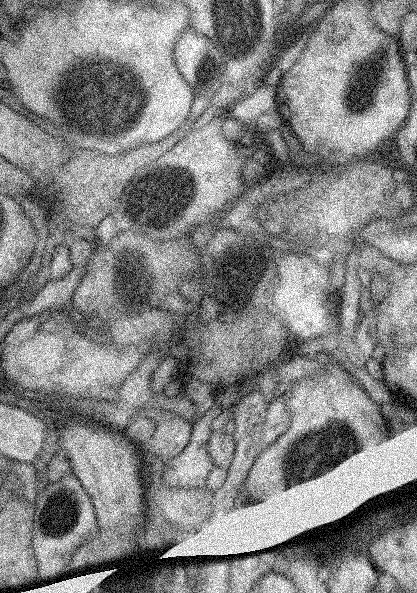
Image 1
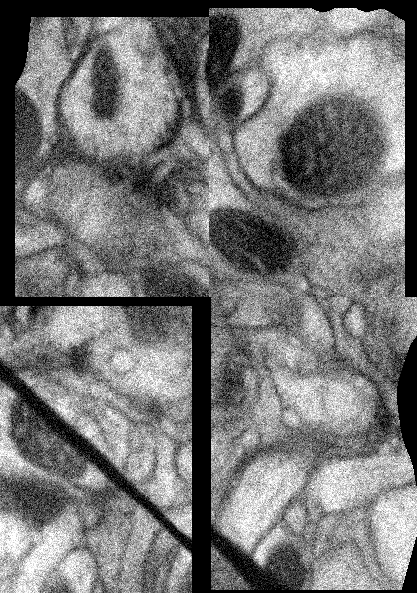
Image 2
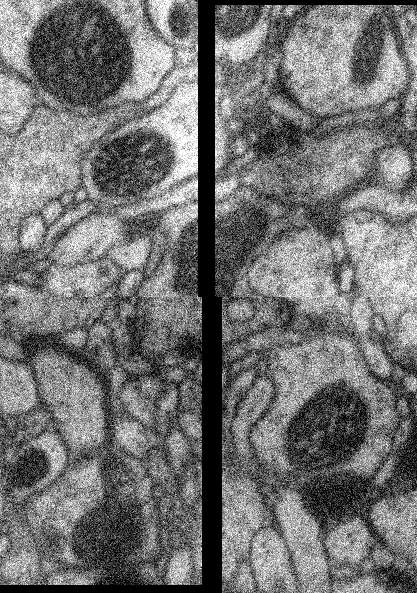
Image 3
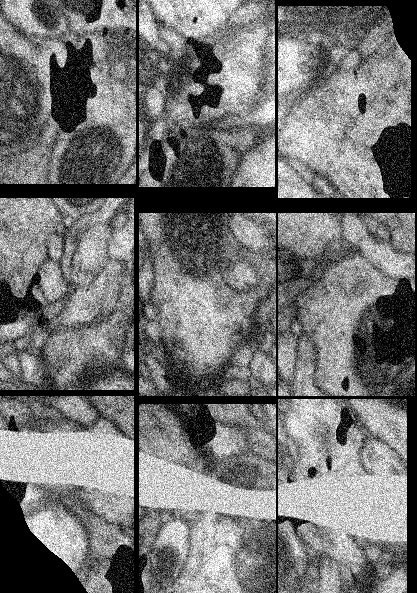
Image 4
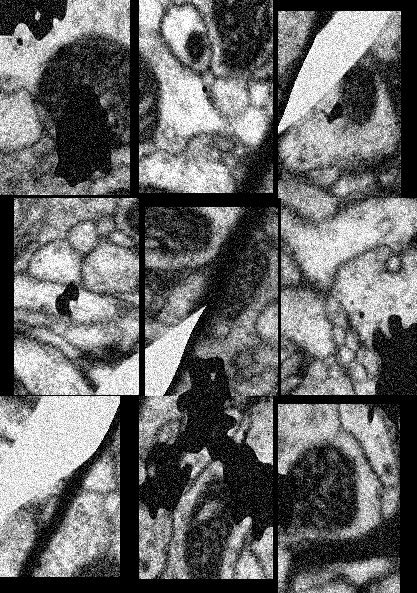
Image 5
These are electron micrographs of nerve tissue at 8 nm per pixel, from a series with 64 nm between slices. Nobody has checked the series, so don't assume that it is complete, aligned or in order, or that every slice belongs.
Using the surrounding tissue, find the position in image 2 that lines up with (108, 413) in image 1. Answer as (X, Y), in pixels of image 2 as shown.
(277, 438)

